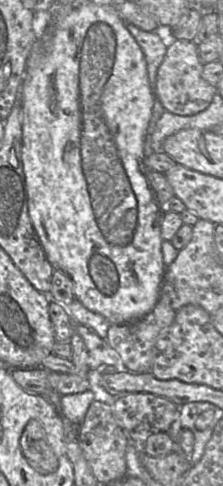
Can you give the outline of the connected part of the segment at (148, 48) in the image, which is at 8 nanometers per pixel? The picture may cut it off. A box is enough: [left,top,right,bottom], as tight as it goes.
[126,23,168,95]

